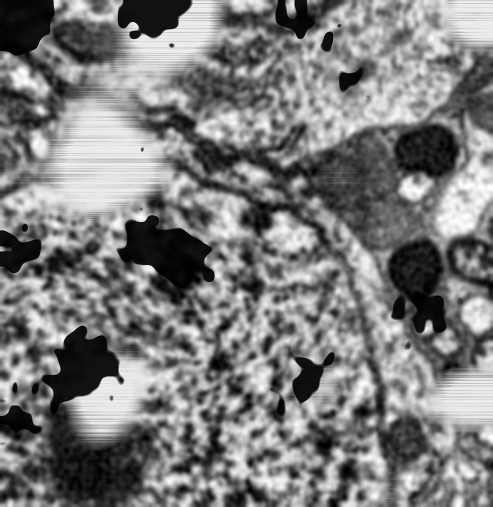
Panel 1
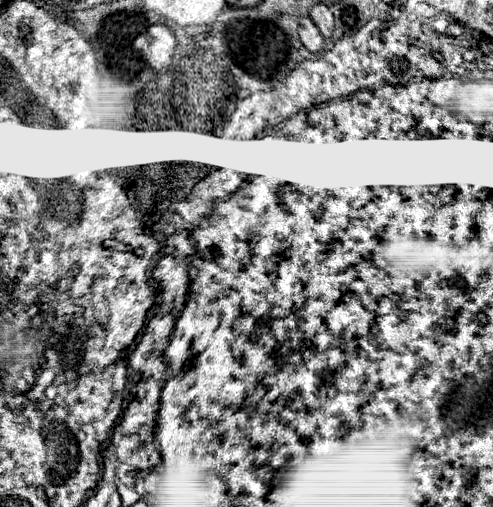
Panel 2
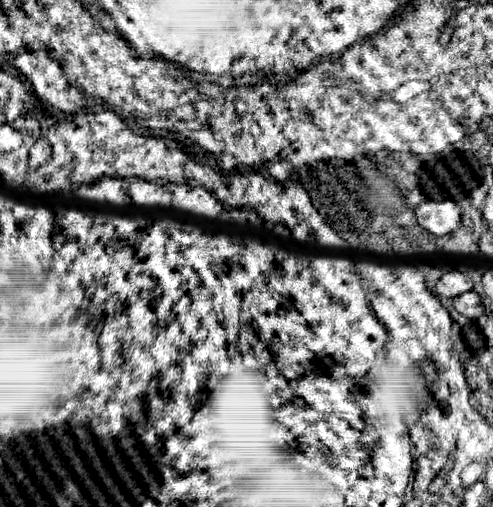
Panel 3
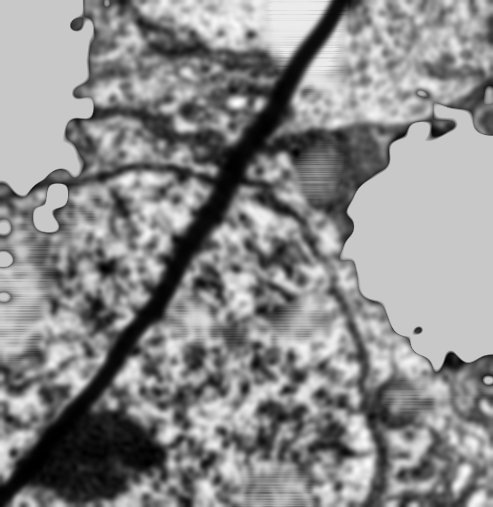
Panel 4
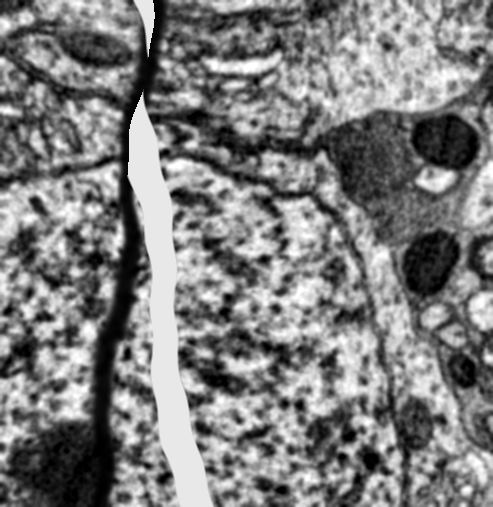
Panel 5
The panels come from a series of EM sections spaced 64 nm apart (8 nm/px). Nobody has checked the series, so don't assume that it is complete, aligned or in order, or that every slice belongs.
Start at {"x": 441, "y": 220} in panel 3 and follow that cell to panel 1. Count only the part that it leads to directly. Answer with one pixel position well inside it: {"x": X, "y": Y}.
{"x": 416, "y": 186}

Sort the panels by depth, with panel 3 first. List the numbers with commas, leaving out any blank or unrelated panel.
3, 4, 5, 1, 2

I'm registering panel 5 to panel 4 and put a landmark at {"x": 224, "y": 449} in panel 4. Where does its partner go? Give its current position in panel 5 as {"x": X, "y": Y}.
{"x": 236, "y": 450}

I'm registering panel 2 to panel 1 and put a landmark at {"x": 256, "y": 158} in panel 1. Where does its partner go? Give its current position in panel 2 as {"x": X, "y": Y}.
{"x": 149, "y": 266}

